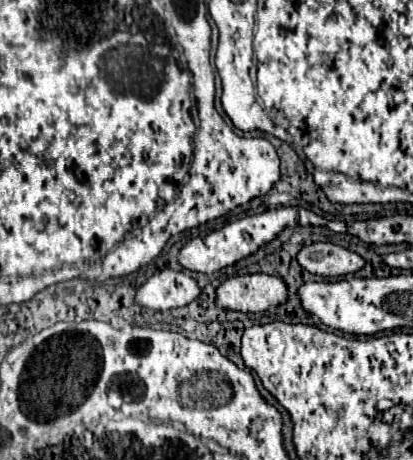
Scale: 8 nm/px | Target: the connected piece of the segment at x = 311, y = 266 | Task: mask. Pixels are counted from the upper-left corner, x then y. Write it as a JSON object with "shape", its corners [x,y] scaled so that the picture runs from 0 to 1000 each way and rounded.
{"shape":[[[753,528],[719,550],[719,567],[734,585],[782,602],[821,602],[860,593],[879,580],[879,563],[811,528]]]}

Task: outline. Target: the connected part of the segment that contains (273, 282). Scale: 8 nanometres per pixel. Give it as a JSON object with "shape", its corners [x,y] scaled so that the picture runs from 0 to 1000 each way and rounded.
{"shape":[[[569,598],[525,624],[521,659],[535,672],[627,680],[695,650],[695,624],[661,598]]]}

